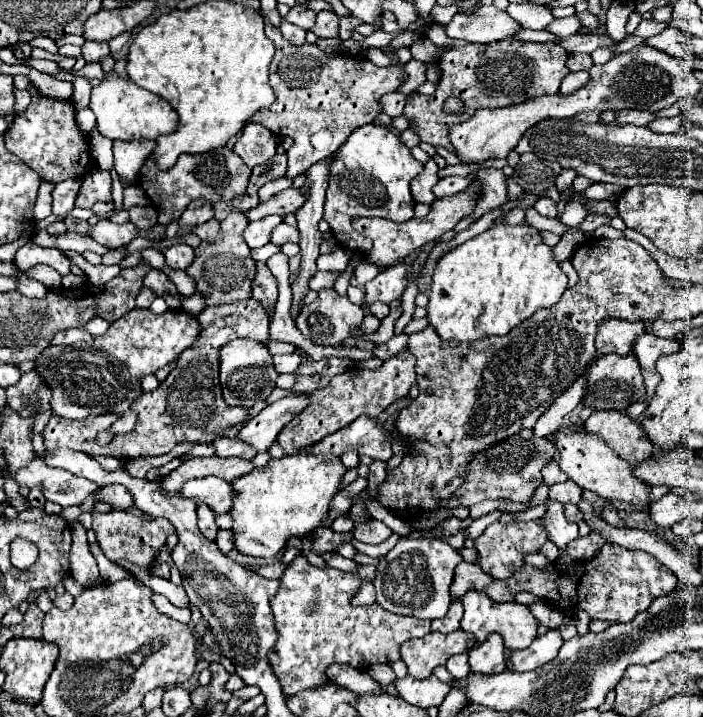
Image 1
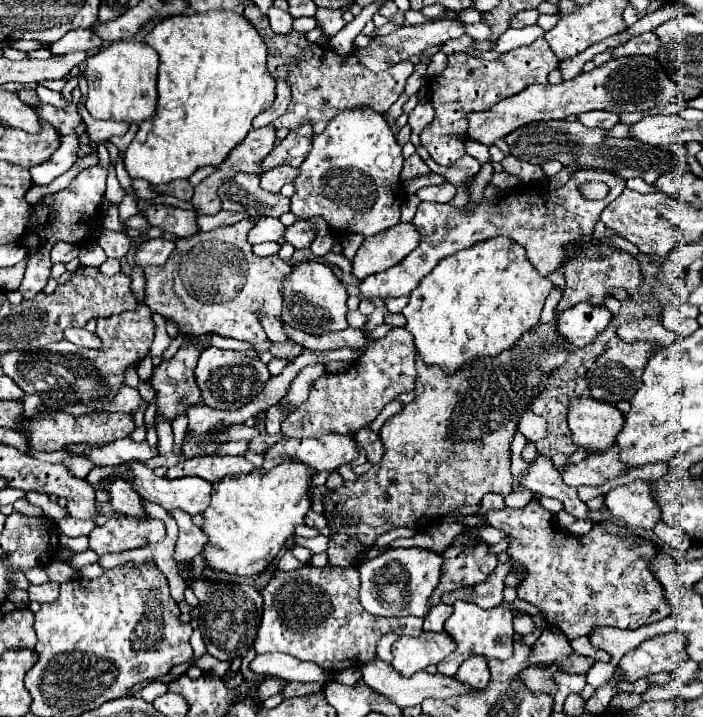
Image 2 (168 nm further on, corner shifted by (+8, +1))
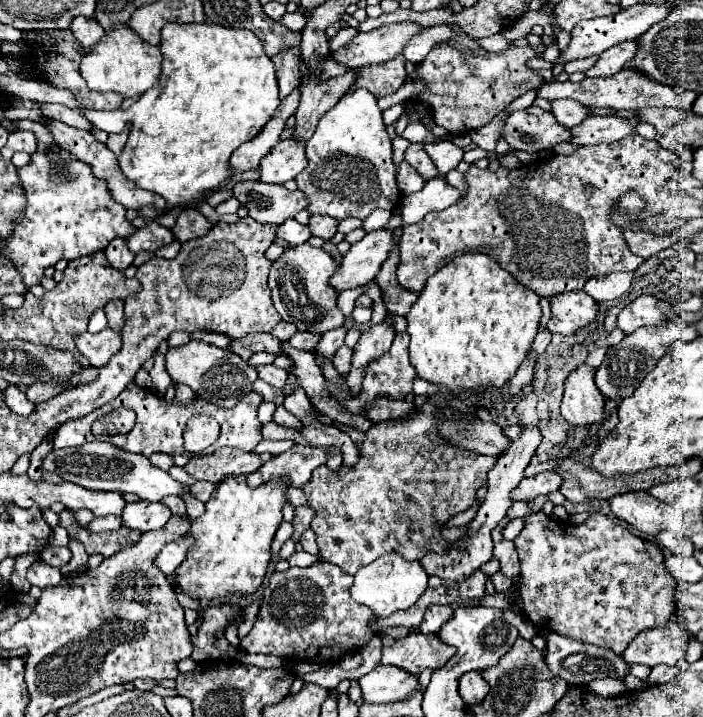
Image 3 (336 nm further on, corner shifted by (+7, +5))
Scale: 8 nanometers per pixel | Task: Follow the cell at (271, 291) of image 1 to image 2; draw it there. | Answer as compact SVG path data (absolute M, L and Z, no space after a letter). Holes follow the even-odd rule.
M261 316L261 326L263 326L269 340L273 340L273 342L285 342L287 340L287 336L285 336L285 332L281 328L281 322L277 318Z

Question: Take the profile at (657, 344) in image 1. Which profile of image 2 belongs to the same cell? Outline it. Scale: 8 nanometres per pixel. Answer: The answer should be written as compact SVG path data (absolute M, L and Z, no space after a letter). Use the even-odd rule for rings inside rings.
M641 318L641 320L629 320L617 328L617 336L623 342L655 342L655 348L671 346L677 336L671 330L665 330L659 320L653 318Z

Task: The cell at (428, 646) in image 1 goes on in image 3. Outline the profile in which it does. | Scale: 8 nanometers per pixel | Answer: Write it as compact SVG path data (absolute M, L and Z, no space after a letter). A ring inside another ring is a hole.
M410 632L402 640L382 636L382 664L402 668L414 676L422 670L438 670L454 656L452 646L442 644L434 634Z

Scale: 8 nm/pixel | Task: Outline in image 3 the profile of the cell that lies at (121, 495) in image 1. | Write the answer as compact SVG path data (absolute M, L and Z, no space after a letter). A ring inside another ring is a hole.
M136 502L136 504L126 504L124 514L122 514L122 524L130 530L140 530L140 532L150 532L162 528L170 520L170 510L166 510L164 504L160 502Z

